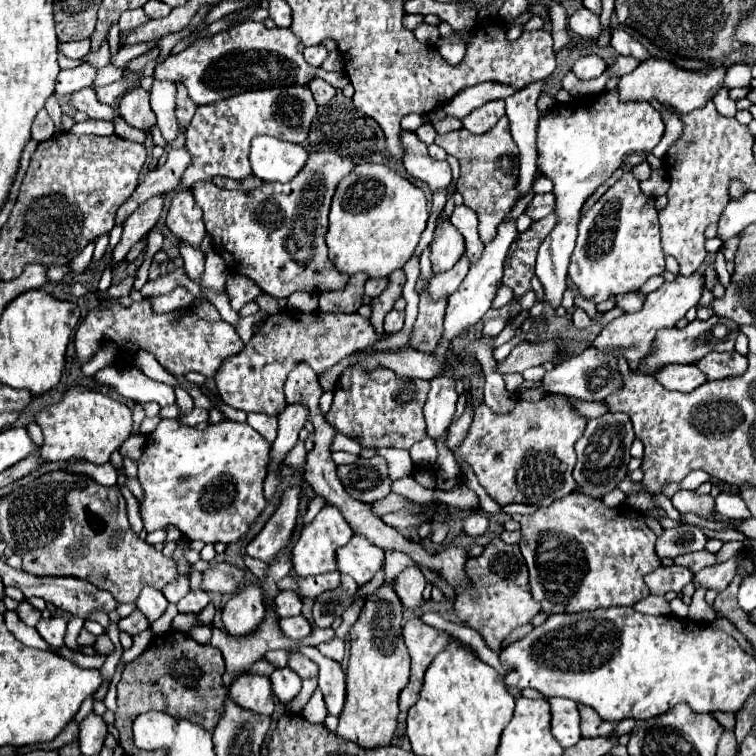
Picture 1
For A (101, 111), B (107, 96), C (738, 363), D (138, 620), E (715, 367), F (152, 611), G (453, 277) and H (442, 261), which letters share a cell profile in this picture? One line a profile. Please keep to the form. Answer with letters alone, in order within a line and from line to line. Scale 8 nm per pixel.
A
B
C E
D
F
G
H

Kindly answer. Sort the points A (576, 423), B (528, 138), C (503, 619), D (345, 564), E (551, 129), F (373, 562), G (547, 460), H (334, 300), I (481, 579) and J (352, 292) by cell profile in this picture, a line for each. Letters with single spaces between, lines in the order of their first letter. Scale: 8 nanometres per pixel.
A G
B
C I
D F
E
H J

